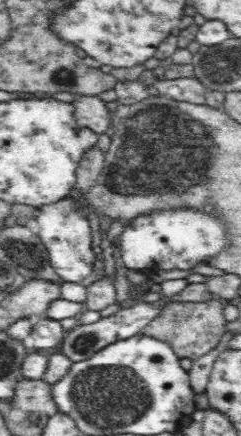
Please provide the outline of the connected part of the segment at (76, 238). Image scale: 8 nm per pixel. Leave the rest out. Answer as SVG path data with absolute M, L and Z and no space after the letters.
M65 199L40 208L36 216L36 232L40 235L50 257L50 265L56 274L66 282L79 283L86 280L93 270L96 258L91 245L91 230L86 219L70 214Z

